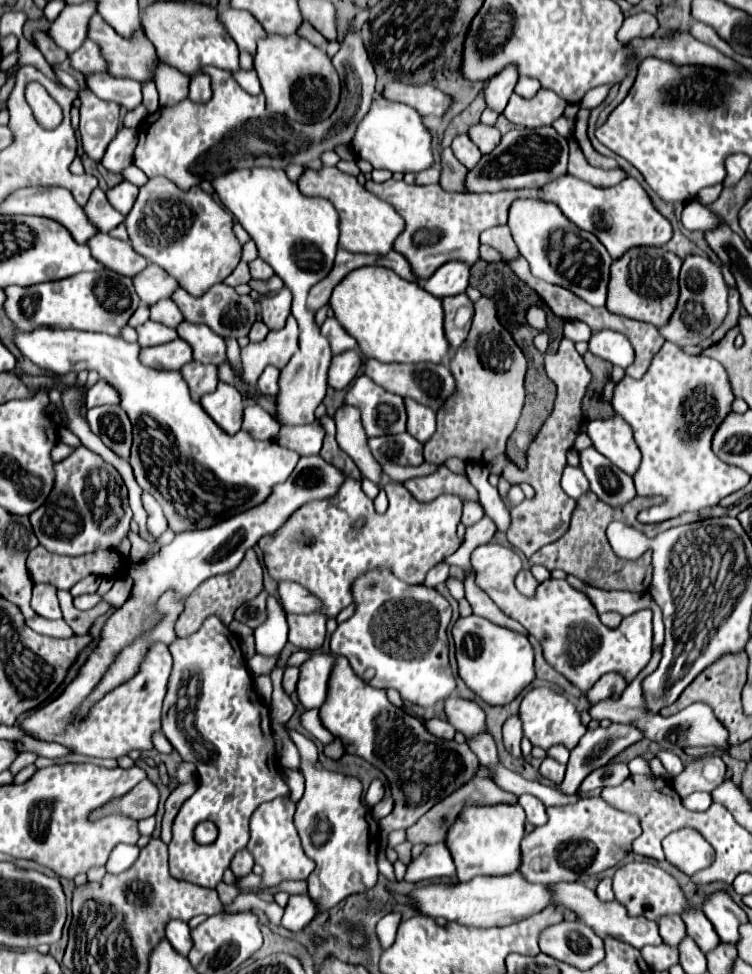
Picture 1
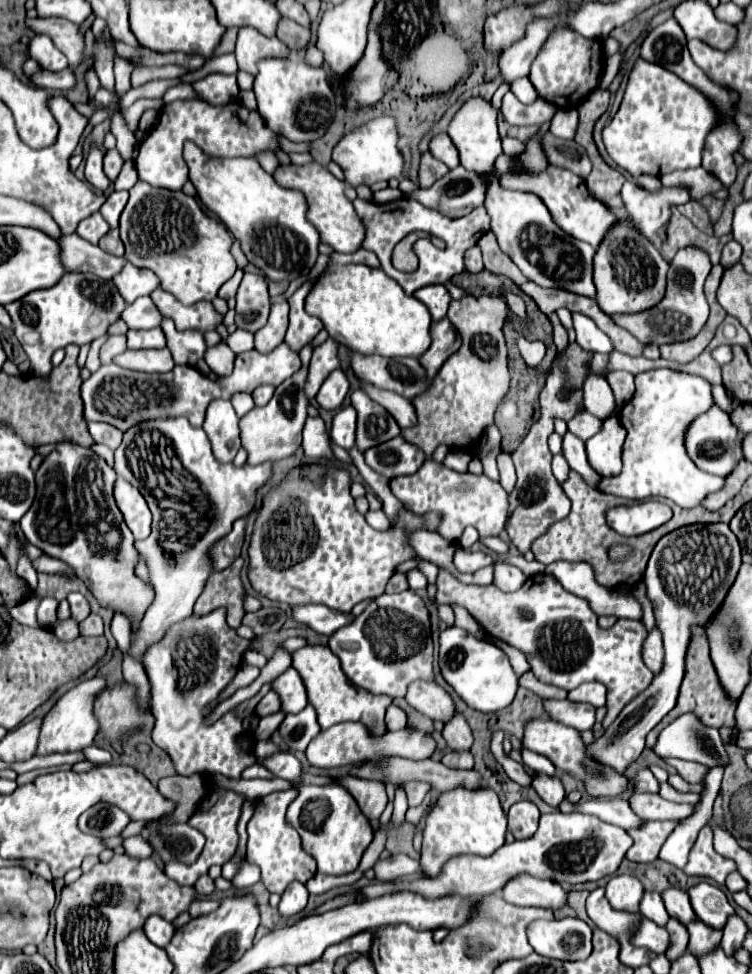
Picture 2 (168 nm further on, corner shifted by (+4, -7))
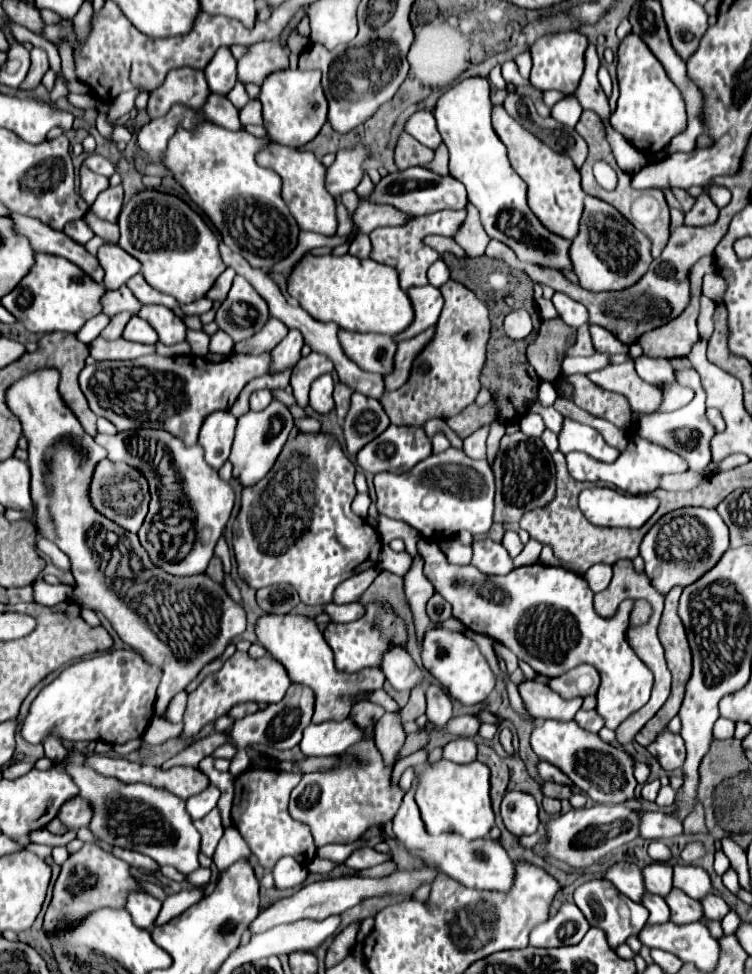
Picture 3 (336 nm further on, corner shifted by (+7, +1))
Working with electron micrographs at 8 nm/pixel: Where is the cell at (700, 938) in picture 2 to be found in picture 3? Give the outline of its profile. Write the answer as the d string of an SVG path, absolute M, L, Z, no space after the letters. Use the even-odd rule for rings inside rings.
M673 888L667 896L665 902L671 910L671 920L673 922L697 922L701 920L703 912L701 912L701 904L689 896L685 896L685 892Z

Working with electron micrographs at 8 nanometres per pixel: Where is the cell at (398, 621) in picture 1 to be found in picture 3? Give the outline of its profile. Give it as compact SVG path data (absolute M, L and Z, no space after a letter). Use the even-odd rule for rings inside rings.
M369 604L367 612L363 618L349 622L349 624L329 624L323 630L323 636L327 640L327 644L333 650L335 656L335 668L339 672L359 672L363 668L371 668L371 666L379 666L381 664L381 656L385 654L387 648L391 648L393 644L403 646L407 640L407 632L405 632L405 624L403 620L395 618L389 608L383 608L379 604Z

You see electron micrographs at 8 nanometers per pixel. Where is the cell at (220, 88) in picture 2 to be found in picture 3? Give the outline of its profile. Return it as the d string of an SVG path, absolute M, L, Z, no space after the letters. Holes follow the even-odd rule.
M221 46L213 60L205 66L205 76L209 82L211 92L215 94L229 94L237 82L237 60L233 58L227 46Z

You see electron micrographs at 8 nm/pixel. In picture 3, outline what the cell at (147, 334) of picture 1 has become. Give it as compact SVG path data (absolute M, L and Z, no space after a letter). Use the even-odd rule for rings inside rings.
M133 316L123 330L123 338L131 342L141 342L141 344L155 344L157 332L145 320L141 320L139 316Z

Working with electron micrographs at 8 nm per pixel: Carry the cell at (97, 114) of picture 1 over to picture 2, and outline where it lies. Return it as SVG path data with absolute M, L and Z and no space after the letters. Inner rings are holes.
M90 144L88 148L88 156L86 156L86 180L100 190L106 190L106 186L110 184L110 180L106 178L106 174L102 172L102 158L104 158L104 150L98 144Z

